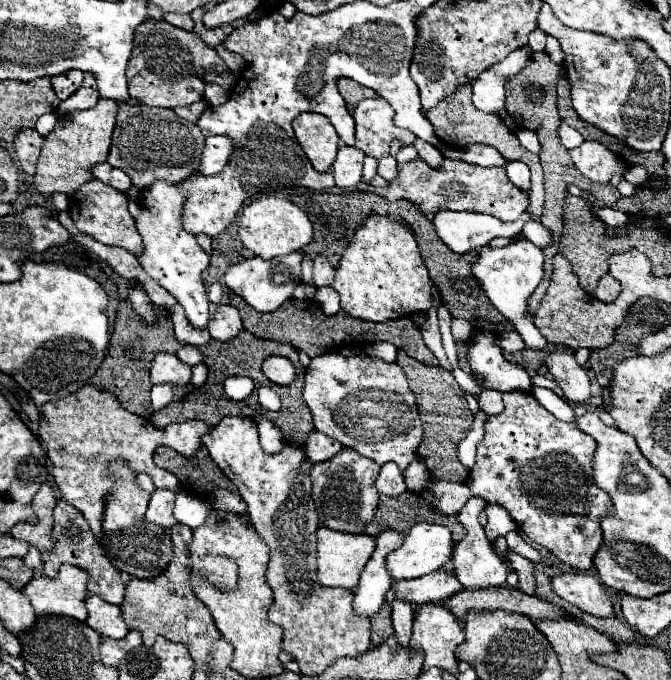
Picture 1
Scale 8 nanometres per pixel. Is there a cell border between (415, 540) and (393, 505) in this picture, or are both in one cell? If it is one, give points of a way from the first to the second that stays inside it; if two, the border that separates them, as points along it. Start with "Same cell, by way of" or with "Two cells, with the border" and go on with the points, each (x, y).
Two cells, with the border (404, 535), (407, 535), (408, 531), (415, 524), (426, 522), (429, 524), (438, 524), (446, 526), (451, 531), (454, 543)

